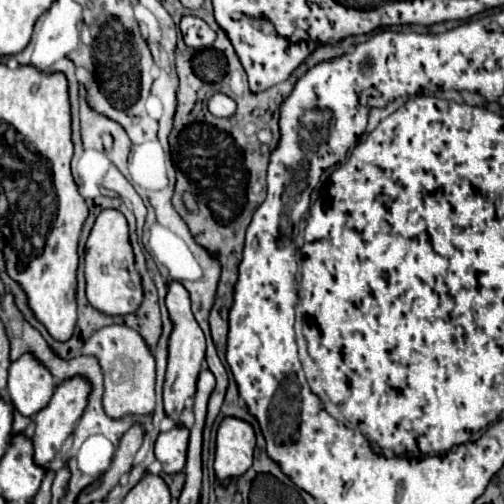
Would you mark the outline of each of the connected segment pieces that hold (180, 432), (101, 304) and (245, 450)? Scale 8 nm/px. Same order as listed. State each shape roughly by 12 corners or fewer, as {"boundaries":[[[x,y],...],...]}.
{"boundaries":[[[172,427],[160,433],[154,455],[168,475],[186,463],[188,431]],[[104,209],[84,247],[86,299],[128,315],[144,291],[126,217]],[[226,417],[216,435],[214,473],[228,485],[248,471],[250,423]]]}

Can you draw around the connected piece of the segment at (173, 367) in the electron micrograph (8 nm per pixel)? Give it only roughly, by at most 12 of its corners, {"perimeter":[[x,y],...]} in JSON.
{"perimeter":[[172,281],[164,411],[180,425],[206,339],[188,291]]}

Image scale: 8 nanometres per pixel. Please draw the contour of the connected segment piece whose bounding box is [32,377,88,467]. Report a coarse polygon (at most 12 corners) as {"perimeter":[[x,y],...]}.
{"perimeter":[[80,377],[56,387],[36,415],[34,463],[62,449],[88,399]]}

